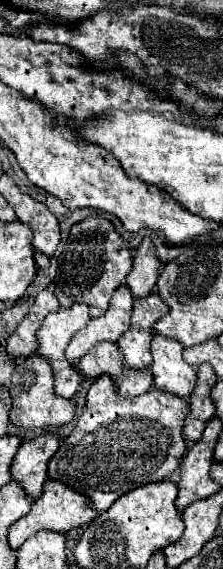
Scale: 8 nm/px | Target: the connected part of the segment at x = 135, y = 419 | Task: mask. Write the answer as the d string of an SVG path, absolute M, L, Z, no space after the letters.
M102 375L88 389L86 405L74 431L52 455L48 479L86 495L98 513L136 487L168 481L186 453L180 431L188 411L190 407L184 399L156 389L134 399L120 399L114 393L112 379Z

